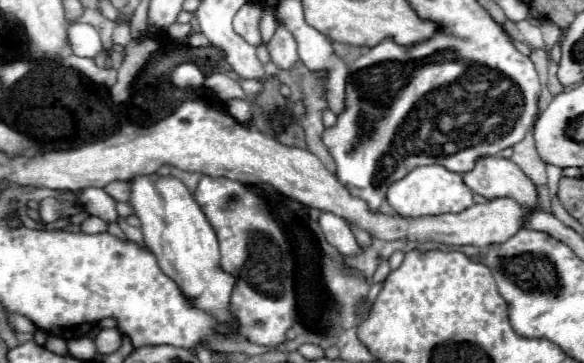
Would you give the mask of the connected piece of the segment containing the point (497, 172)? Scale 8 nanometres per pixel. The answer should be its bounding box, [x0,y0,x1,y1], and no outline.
[462,157,538,205]

